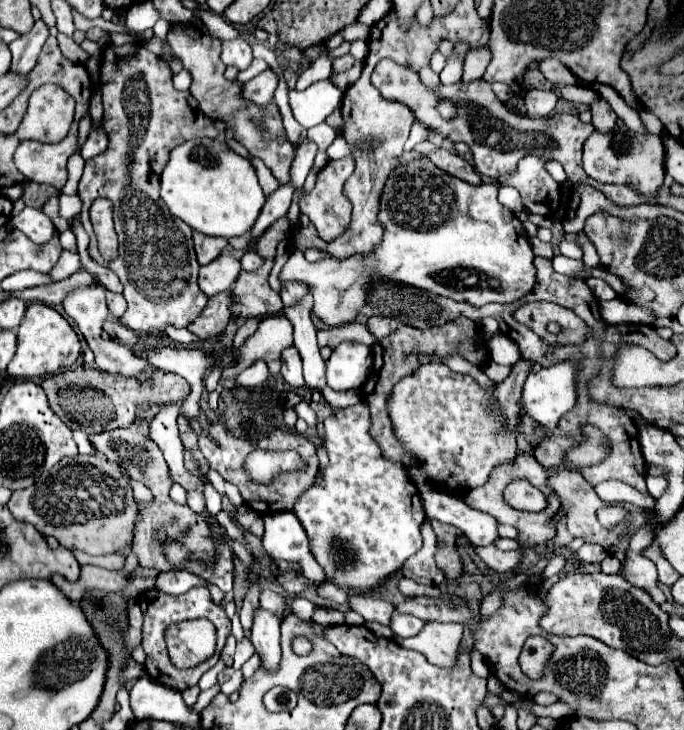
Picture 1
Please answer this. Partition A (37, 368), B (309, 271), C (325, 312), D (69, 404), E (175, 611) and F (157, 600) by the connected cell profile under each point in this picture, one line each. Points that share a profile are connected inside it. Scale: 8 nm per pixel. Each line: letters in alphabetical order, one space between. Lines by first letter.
A
B C
D
E F

